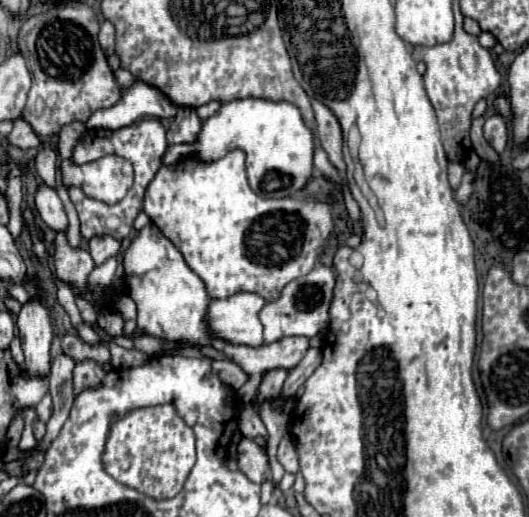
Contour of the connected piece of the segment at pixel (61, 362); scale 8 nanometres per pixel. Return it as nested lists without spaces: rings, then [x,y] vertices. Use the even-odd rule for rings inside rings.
[[[59,355],[55,359],[55,365],[51,367],[51,373],[49,373],[49,393],[53,397],[53,415],[47,423],[47,433],[45,437],[27,453],[35,453],[35,451],[47,451],[49,449],[49,443],[59,435],[65,419],[69,417],[69,411],[71,411],[71,405],[73,405],[73,399],[75,399],[75,393],[73,393],[73,367],[75,367],[75,361],[69,359],[67,355]]]

